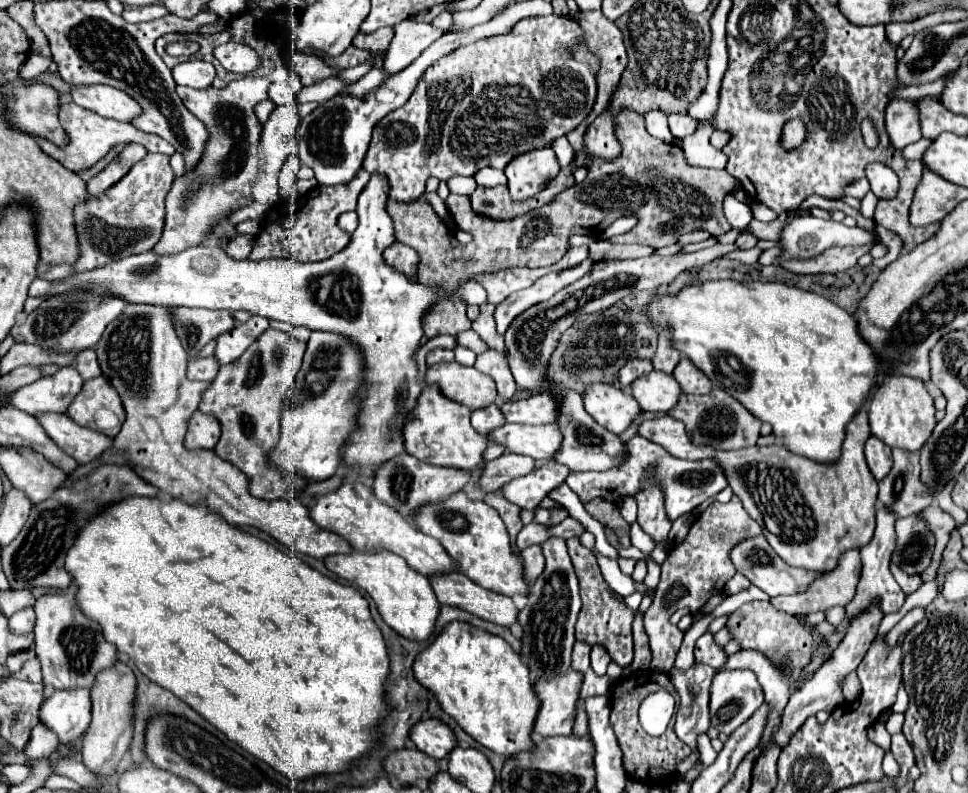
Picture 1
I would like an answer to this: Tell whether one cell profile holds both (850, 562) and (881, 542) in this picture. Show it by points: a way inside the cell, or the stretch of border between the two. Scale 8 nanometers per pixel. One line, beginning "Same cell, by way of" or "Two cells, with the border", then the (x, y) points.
Two cells, with the border (845, 606), (848, 605), (848, 603), (851, 603), (853, 596), (856, 596), (858, 583), (860, 583), (861, 548)

